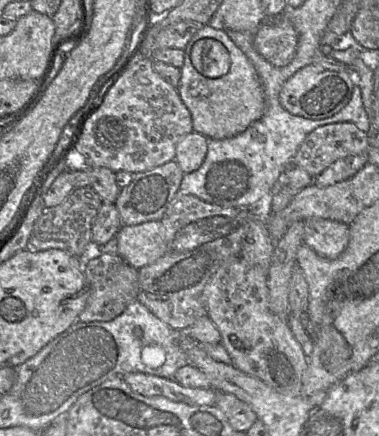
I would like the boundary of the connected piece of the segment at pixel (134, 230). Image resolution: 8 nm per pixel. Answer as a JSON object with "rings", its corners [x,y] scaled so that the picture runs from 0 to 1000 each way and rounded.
{"rings":[[[425,507],[322,518],[306,544],[314,587],[361,619],[401,606],[438,576]]]}

